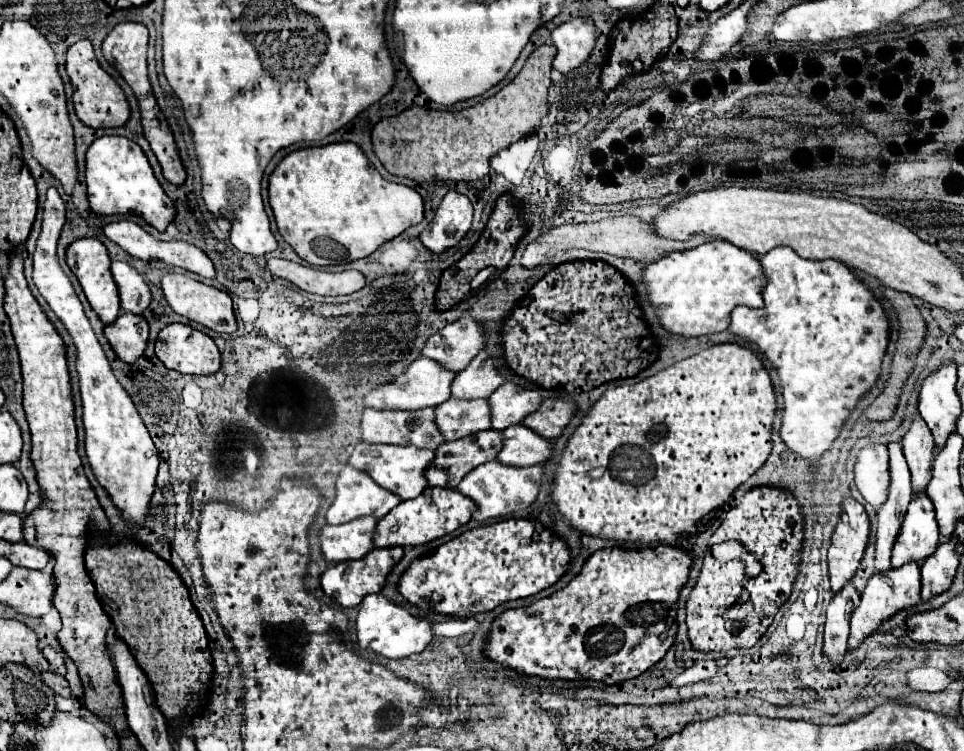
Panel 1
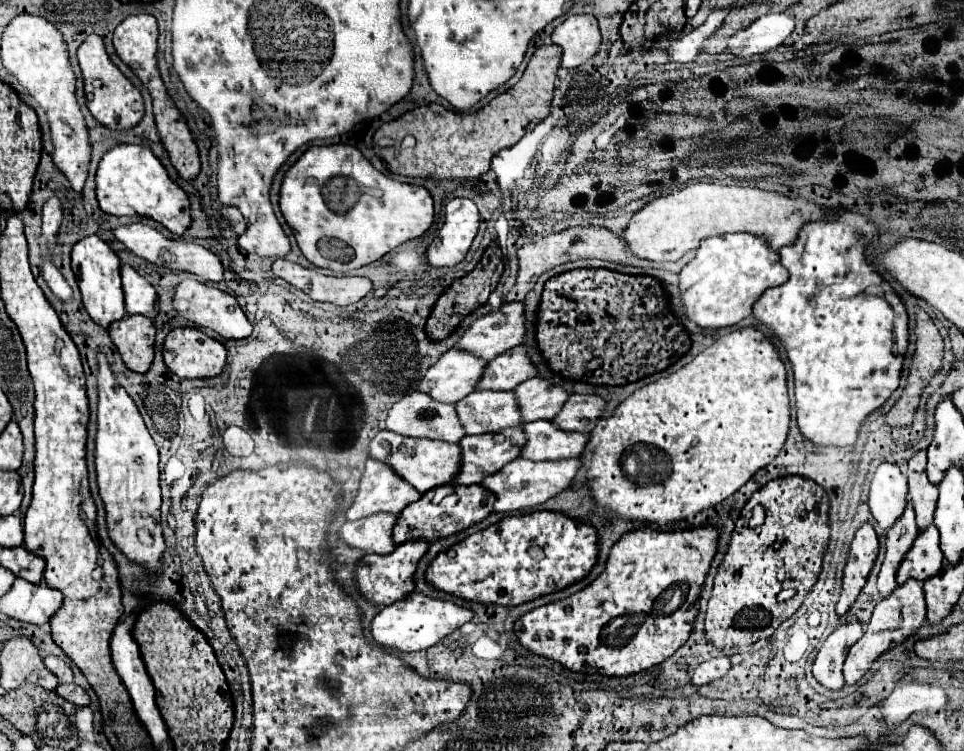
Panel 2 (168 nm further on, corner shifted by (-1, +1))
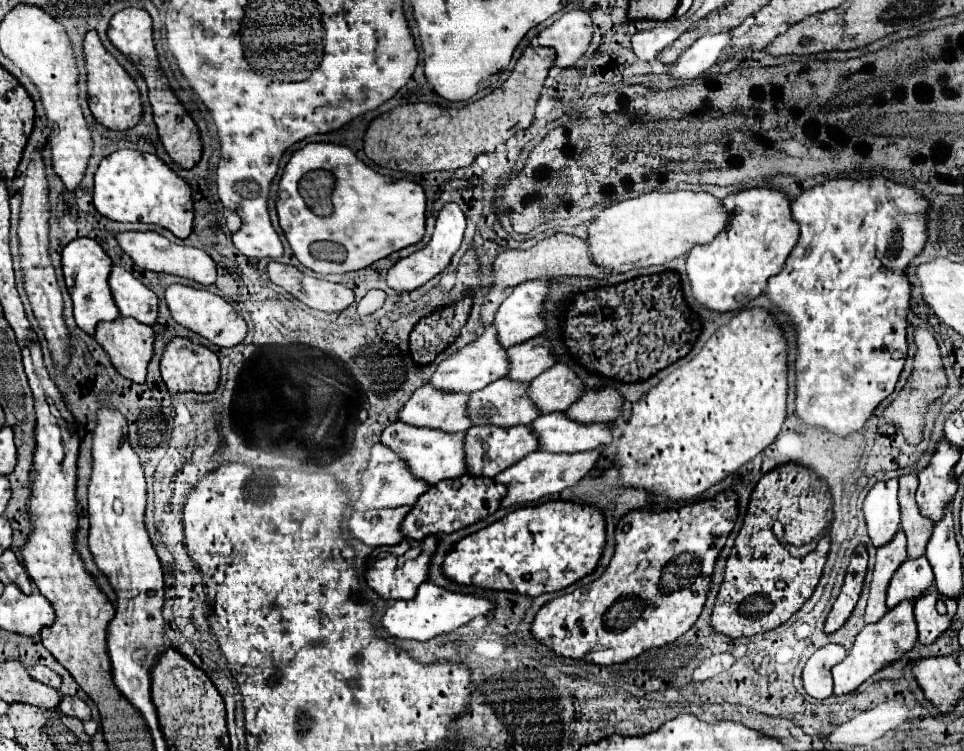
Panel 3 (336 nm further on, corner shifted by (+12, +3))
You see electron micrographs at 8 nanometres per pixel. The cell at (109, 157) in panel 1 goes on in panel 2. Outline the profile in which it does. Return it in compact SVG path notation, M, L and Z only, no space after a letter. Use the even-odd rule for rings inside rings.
M117 145L103 155L97 167L97 199L101 209L109 215L151 217L175 235L183 235L191 225L191 203L187 193L169 177L153 151L141 145Z

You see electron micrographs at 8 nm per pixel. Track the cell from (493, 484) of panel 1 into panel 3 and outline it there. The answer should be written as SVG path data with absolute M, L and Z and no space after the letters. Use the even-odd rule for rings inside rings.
M592 449L592 451L582 451L582 453L544 453L544 451L534 451L530 455L526 455L524 459L520 459L518 463L514 463L512 467L504 469L502 473L498 473L494 477L494 483L506 485L508 493L502 499L502 507L514 507L514 505L522 505L522 503L530 503L530 501L538 501L544 495L552 495L558 493L566 487L572 487L574 483L578 483L596 463L596 459L600 457L600 449Z

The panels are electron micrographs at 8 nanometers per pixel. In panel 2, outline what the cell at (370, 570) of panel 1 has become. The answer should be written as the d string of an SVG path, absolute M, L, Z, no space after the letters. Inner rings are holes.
M407 541L403 545L397 545L397 549L389 555L365 555L357 565L357 587L359 591L375 605L389 605L397 599L405 599L415 589L415 569L421 557L427 553L429 543L427 541Z

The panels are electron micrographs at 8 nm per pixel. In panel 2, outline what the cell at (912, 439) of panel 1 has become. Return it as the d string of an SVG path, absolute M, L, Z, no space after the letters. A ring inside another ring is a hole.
M915 453L907 463L907 479L909 479L909 497L917 515L917 527L923 531L933 525L933 513L937 507L937 487L927 479L925 473L927 453Z

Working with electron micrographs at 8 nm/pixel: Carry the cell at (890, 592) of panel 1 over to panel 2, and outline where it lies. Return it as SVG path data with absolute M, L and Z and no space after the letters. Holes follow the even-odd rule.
M909 579L905 585L897 587L891 597L881 599L873 611L871 621L865 625L865 635L849 649L849 655L845 659L843 665L843 677L847 685L857 683L869 669L871 663L885 651L901 645L903 641L907 641L911 635L915 635L919 631L919 627L923 627L925 621L925 595L923 595L923 583L917 579Z

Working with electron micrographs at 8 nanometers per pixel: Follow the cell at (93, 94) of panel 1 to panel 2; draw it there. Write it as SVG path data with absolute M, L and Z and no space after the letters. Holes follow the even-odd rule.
M93 33L89 35L83 45L77 51L79 55L79 65L85 77L85 95L87 95L87 107L93 113L93 117L109 127L109 129L131 129L135 127L143 115L145 115L145 105L143 105L143 95L141 91L119 71L119 67L109 59L101 35Z

